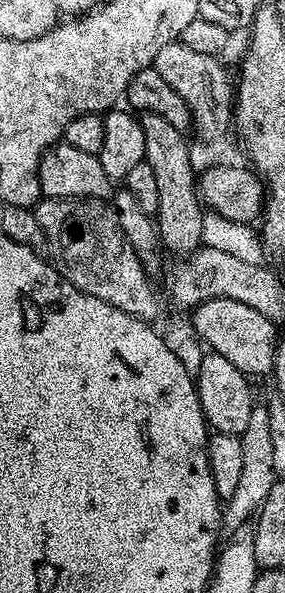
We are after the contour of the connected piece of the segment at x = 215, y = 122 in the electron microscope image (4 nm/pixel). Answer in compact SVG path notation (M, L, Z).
M178 40L166 44L152 64L159 76L183 96L183 104L189 109L192 133L197 133L205 142L223 137L235 122L235 88L231 78L229 82L228 72L221 67L221 61L220 57L203 56L203 52L195 52Z

